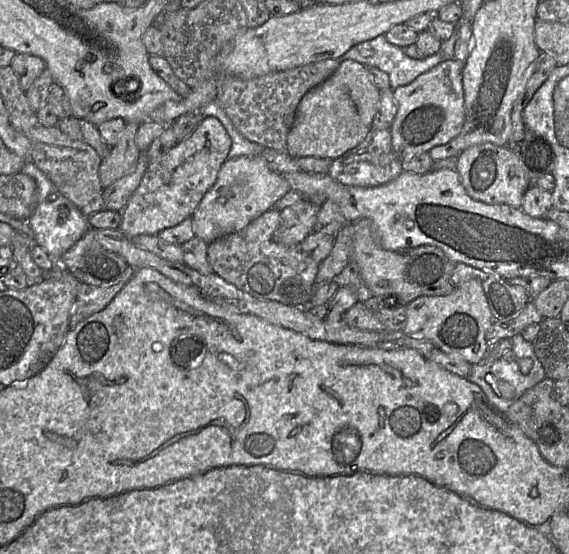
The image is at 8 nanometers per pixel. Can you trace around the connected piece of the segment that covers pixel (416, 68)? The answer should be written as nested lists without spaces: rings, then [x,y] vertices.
[[[385,35],[361,42],[337,59],[340,59],[340,62],[354,60],[367,68],[380,69],[388,74],[392,89],[411,83],[421,74],[443,62],[439,52],[422,60],[411,59],[402,48],[390,44]]]

